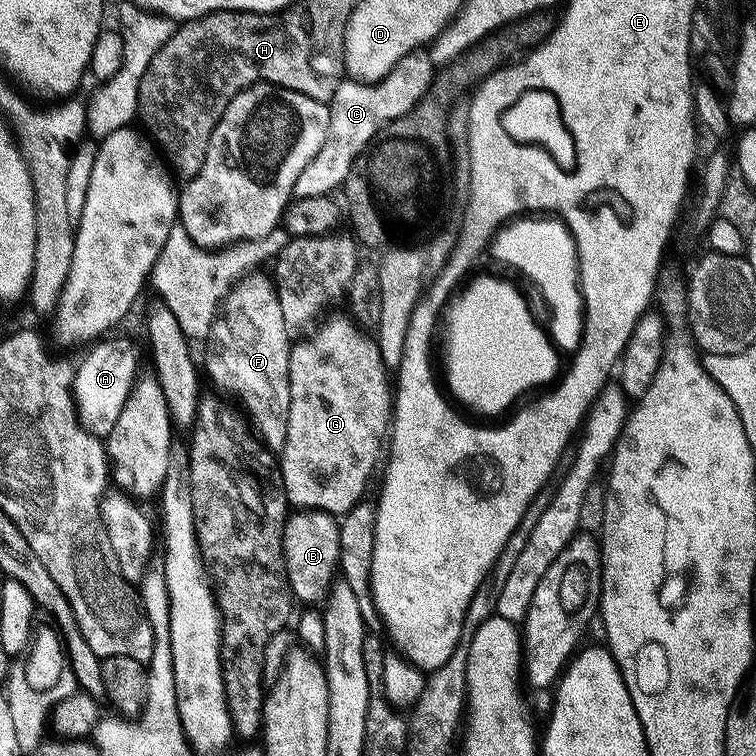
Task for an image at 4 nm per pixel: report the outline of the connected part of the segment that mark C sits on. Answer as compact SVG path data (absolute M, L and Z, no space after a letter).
M421 50L402 58L396 69L385 80L379 80L376 84L361 84L359 80L351 78L339 84L330 105L330 134L326 138L326 146L322 146L322 150L318 150L318 158L314 158L314 162L310 162L306 170L302 170L295 199L305 200L339 193L345 182L353 179L361 154L376 139L378 133L403 116L409 116L422 102L422 98L426 98L433 83L432 57L427 51Z

